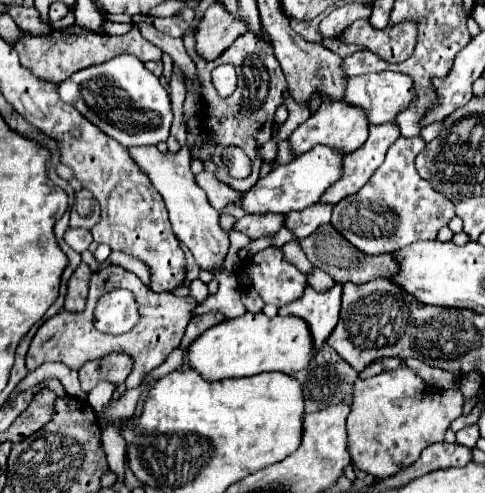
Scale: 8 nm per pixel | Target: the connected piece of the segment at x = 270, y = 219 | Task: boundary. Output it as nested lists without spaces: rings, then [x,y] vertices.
[[[266,213],[266,215],[246,215],[242,219],[238,219],[234,231],[242,231],[252,239],[258,239],[262,235],[268,233],[278,233],[286,223],[284,215],[276,215],[276,213]]]

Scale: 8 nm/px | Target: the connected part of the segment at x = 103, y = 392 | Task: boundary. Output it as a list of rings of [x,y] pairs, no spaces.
[[[98,383],[90,395],[88,395],[88,403],[90,407],[96,411],[96,415],[102,415],[108,407],[108,403],[112,401],[112,393],[116,387],[112,387],[112,383]]]

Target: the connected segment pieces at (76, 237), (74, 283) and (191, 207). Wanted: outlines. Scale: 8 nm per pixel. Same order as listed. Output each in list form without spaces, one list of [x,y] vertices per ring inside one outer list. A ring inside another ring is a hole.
[[[68,229],[66,235],[64,235],[64,239],[66,239],[66,243],[68,243],[74,251],[82,253],[82,251],[86,251],[88,245],[92,243],[92,233],[90,233],[88,229]]]
[[[80,263],[80,267],[74,271],[74,275],[68,281],[68,295],[66,295],[64,311],[70,311],[70,313],[84,311],[90,277],[92,277],[90,267],[86,263]]]
[[[188,135],[188,147],[180,149],[178,153],[160,153],[154,145],[150,147],[130,147],[130,157],[134,163],[148,175],[152,185],[164,197],[166,209],[170,213],[170,223],[176,237],[192,251],[196,263],[202,269],[212,271],[212,267],[222,265],[228,253],[228,235],[218,225],[218,211],[210,207],[206,193],[198,187],[194,173],[190,171],[190,147],[194,143],[194,135]]]

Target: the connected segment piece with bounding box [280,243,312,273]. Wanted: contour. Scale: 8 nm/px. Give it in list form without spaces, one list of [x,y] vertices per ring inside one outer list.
[[[286,243],[280,247],[284,253],[284,259],[288,259],[290,263],[294,263],[302,273],[308,273],[312,269],[312,263],[308,261],[308,257],[304,255],[304,251],[298,247],[298,243]]]

